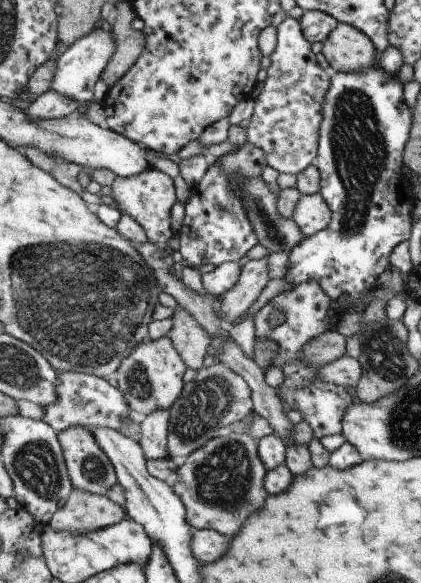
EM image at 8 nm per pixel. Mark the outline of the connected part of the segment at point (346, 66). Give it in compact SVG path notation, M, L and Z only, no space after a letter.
M339 22L322 44L321 52L336 72L361 72L378 62L378 47L367 34L351 24Z

